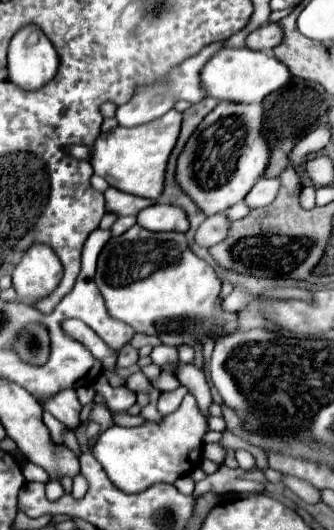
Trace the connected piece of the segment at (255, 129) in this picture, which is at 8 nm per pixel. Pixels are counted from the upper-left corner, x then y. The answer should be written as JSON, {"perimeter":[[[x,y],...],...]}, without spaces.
{"perimeter":[[[220,102],[198,124],[198,128],[188,138],[184,150],[180,152],[178,162],[176,162],[176,182],[180,184],[180,188],[184,190],[184,194],[188,194],[192,198],[192,202],[206,216],[224,212],[226,208],[230,208],[236,202],[244,200],[244,196],[248,194],[248,190],[264,174],[266,164],[268,164],[268,146],[266,146],[266,140],[262,138],[262,132],[260,132],[262,130],[262,114],[264,114],[262,104],[240,106],[240,104],[232,104],[232,102]]]}

